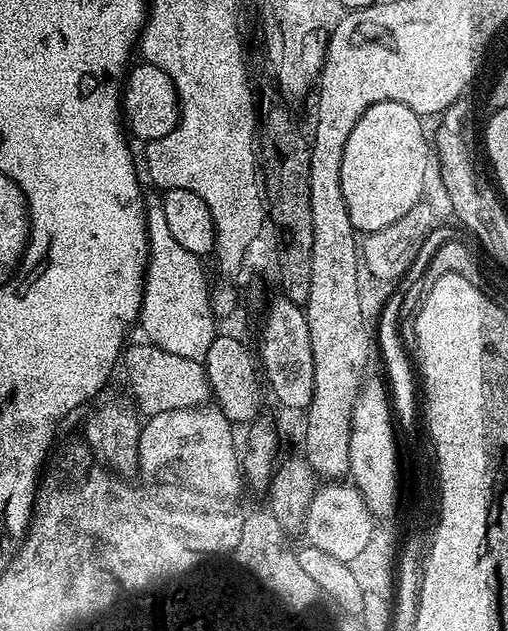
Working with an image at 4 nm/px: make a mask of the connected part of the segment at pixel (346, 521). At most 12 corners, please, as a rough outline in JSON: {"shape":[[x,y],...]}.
{"shape":[[326,484],[308,504],[305,541],[349,562],[375,517],[353,484]]}

